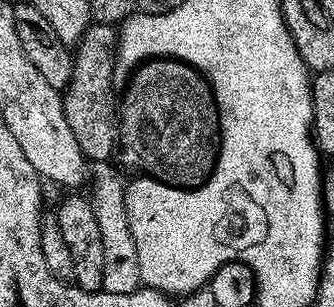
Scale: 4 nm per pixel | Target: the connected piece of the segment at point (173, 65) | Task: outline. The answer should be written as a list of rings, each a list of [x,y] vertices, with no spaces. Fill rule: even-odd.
[[[151,58],[138,65],[131,77],[118,109],[119,164],[125,170],[134,168],[135,172],[176,188],[196,188],[203,185],[215,168],[219,136],[219,109],[207,78],[195,66],[177,61],[176,58]]]

